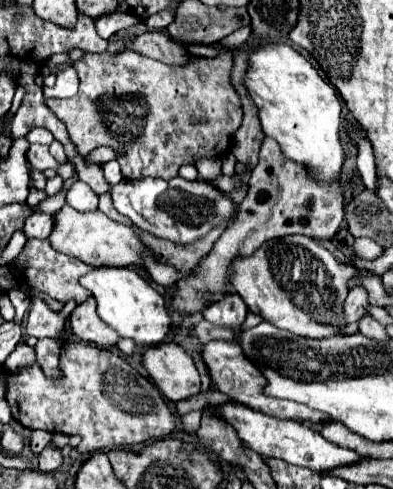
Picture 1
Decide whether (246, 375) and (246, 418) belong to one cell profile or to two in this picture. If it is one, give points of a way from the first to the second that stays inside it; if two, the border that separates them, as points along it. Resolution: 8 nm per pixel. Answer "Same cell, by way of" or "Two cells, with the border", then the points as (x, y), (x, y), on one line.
Two cells, with the border (239, 403), (279, 419), (306, 422)

